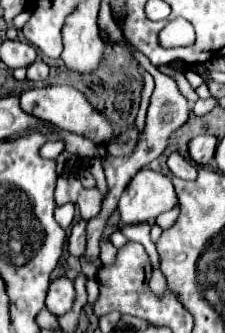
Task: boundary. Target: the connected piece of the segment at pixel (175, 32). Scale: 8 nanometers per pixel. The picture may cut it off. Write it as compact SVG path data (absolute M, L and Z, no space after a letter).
M176 18L160 31L158 40L165 48L188 46L195 40L195 31L187 20Z

